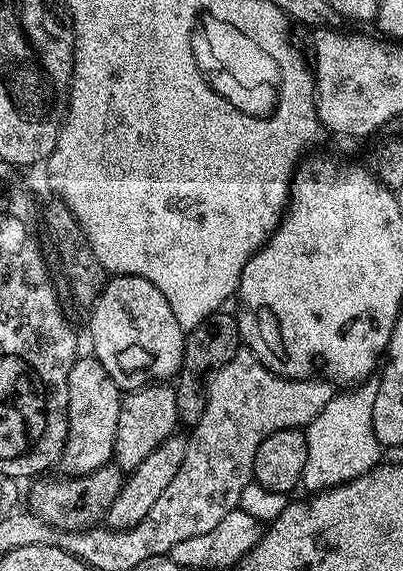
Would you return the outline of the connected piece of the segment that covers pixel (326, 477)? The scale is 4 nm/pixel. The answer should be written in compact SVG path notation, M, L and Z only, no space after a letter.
M368 377L350 389L340 390L331 398L329 405L325 405L325 409L321 409L321 413L317 413L317 417L307 424L302 490L307 490L307 493L328 491L331 487L369 473L380 462L378 451L381 451L381 445L371 424L373 401L378 388L378 378Z

